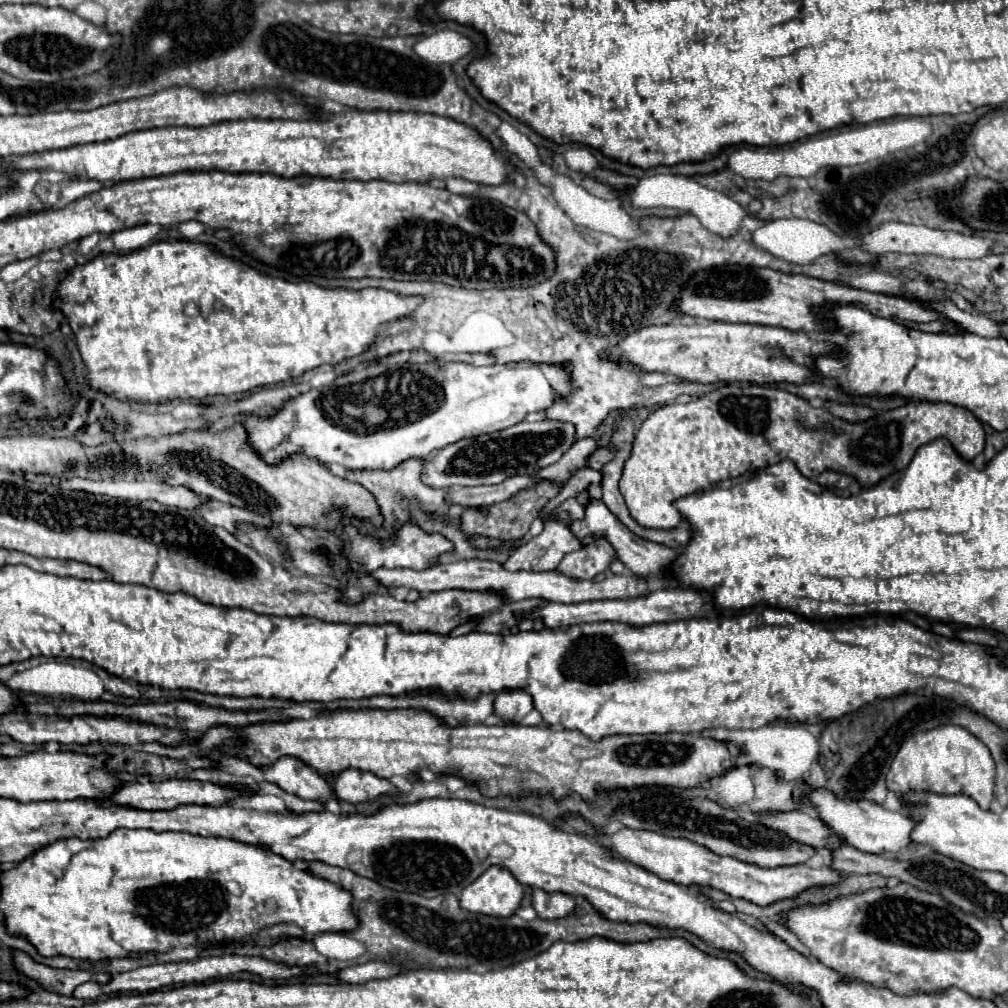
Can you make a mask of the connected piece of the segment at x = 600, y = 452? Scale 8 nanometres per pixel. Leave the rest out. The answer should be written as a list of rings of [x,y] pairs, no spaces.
[[[600,447],[600,449],[596,449],[596,451],[592,453],[588,465],[590,465],[592,469],[602,469],[608,461],[612,461],[612,449],[610,449],[610,447]]]

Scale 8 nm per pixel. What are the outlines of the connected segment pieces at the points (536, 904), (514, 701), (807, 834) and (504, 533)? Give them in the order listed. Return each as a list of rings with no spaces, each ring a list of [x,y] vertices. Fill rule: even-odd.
[[[542,889],[532,891],[532,907],[542,919],[566,917],[574,909],[574,899],[566,893],[548,893]]]
[[[502,691],[494,699],[494,713],[510,723],[520,723],[532,711],[532,697],[522,691]]]
[[[815,809],[814,815],[802,811],[788,811],[788,813],[774,813],[774,815],[760,815],[760,817],[768,827],[778,829],[786,833],[790,839],[812,845],[816,849],[818,847],[832,849],[832,845],[844,845],[840,837],[832,837],[832,833],[828,833],[828,825],[824,825],[819,812]]]
[[[536,481],[536,485],[532,485],[532,489],[520,489],[520,493],[516,493],[516,497],[510,497],[508,501],[500,501],[496,505],[484,507],[484,509],[482,507],[466,509],[460,517],[460,525],[466,533],[480,533],[480,535],[496,537],[496,539],[526,537],[530,523],[534,521],[538,511],[548,503],[548,499],[556,497],[562,489],[564,489],[564,485],[552,485],[552,481]]]

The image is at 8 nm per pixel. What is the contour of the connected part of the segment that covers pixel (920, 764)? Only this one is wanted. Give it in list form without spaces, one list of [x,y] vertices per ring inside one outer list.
[[[942,725],[930,731],[922,731],[906,739],[896,753],[890,771],[886,775],[886,787],[904,797],[912,789],[928,793],[964,793],[972,797],[982,809],[990,809],[994,799],[994,761],[988,747],[956,725]]]

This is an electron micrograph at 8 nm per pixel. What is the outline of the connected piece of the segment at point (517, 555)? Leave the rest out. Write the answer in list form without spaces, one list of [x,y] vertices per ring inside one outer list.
[[[546,521],[544,531],[532,537],[526,545],[512,551],[504,569],[508,571],[552,571],[558,567],[562,557],[570,551],[580,549],[580,541],[570,533],[568,525],[558,521]]]

